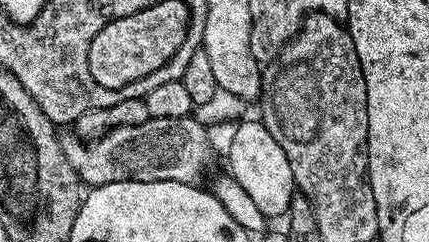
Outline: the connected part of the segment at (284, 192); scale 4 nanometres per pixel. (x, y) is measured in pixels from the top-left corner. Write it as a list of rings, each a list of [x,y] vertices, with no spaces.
[[[254,120],[236,123],[237,131],[229,142],[229,170],[228,173],[251,196],[251,201],[259,207],[259,212],[265,214],[266,219],[273,220],[280,216],[288,215],[289,205],[295,193],[291,164],[287,164],[287,152],[279,148],[279,140],[267,132],[264,122]]]

